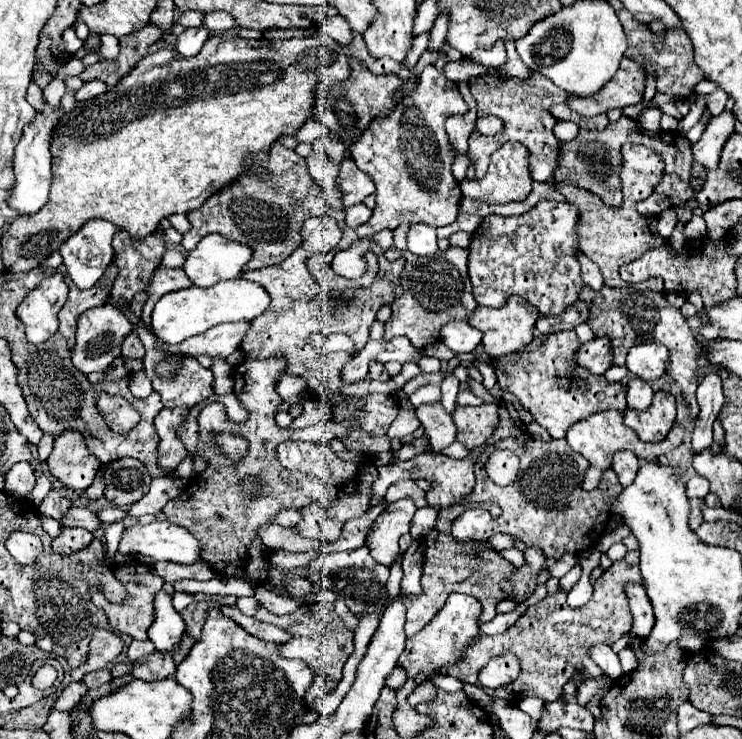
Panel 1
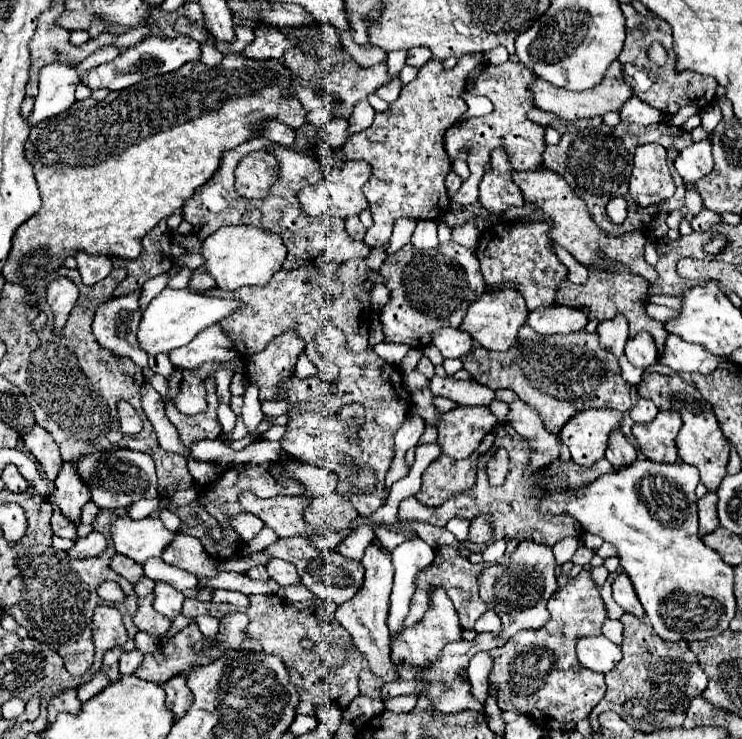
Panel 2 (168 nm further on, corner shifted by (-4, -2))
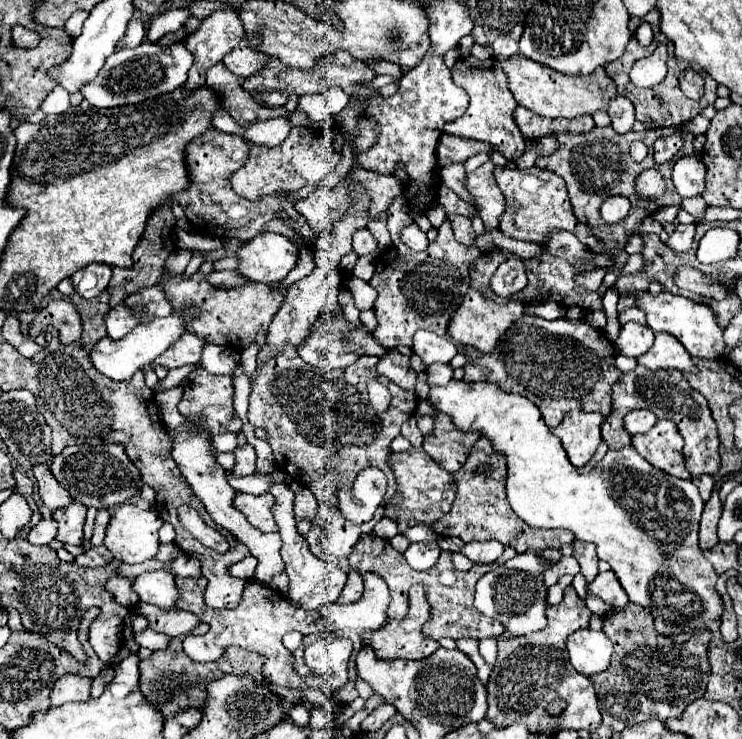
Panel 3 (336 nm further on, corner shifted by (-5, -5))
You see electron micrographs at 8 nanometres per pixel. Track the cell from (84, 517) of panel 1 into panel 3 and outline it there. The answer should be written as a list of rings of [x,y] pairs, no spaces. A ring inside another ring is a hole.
[[[53,518],[41,520],[29,532],[29,542],[31,544],[49,544],[53,540],[55,540],[55,520]]]

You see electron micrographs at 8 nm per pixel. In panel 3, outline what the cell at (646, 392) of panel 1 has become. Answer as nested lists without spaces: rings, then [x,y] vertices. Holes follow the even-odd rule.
[[[633,410],[625,418],[625,430],[633,436],[633,434],[639,434],[639,432],[651,430],[651,426],[655,426],[655,422],[657,422],[657,418],[651,410]]]

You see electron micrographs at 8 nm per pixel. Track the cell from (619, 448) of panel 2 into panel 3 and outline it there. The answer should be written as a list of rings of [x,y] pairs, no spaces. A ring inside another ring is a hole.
[[[637,366],[629,374],[623,374],[619,382],[613,386],[613,412],[607,416],[607,420],[601,426],[603,440],[607,443],[609,449],[620,450],[626,446],[632,445],[629,434],[623,427],[623,417],[633,410],[642,408],[657,408],[655,412],[657,418],[673,418],[679,424],[679,432],[685,440],[683,447],[683,456],[685,468],[693,478],[699,478],[703,474],[715,476],[721,468],[721,456],[719,456],[719,434],[715,420],[711,416],[711,410],[707,406],[707,400],[689,386],[689,382],[683,378],[679,370],[647,370],[645,366]],[[638,392],[643,392],[639,394]],[[679,392],[689,392],[689,396],[679,394]],[[659,400],[659,402],[655,402]]]

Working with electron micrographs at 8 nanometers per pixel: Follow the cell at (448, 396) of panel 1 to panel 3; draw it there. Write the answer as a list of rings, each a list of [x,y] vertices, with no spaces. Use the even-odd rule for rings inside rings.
[[[451,380],[445,386],[433,386],[429,390],[429,402],[439,412],[449,414],[459,430],[467,432],[479,428],[481,436],[489,438],[493,442],[493,448],[507,456],[507,500],[523,522],[533,528],[567,528],[575,534],[577,540],[597,544],[597,556],[609,562],[629,600],[651,610],[655,630],[659,634],[699,634],[707,630],[711,622],[723,616],[723,598],[715,590],[719,576],[701,554],[697,542],[699,528],[675,528],[687,524],[699,526],[703,500],[693,480],[675,478],[661,472],[633,448],[617,450],[619,456],[613,458],[611,466],[593,468],[587,474],[577,474],[577,470],[571,470],[571,462],[563,452],[563,446],[555,442],[559,438],[551,434],[551,430],[543,422],[539,408],[519,394],[503,392],[497,384],[467,384],[463,380]]]

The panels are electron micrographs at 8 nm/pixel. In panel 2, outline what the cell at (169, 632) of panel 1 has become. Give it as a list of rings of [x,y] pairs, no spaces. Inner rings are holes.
[[[154,581],[154,609],[162,615],[166,615],[168,619],[176,619],[180,615],[180,609],[182,609],[182,601],[184,601],[184,595],[174,589],[170,583],[166,581]]]

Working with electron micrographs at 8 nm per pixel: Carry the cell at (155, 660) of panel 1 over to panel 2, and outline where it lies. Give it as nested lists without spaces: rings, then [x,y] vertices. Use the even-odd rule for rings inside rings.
[[[178,675],[170,679],[170,683],[164,683],[166,701],[170,711],[174,713],[174,721],[182,719],[190,707],[190,689],[186,687],[186,675]]]

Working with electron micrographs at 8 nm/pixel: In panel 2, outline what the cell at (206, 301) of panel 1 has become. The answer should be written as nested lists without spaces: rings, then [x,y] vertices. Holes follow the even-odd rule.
[[[164,289],[160,295],[156,295],[150,305],[146,307],[140,327],[138,327],[138,345],[148,355],[168,353],[176,347],[182,347],[194,339],[194,335],[210,325],[216,325],[224,319],[224,315],[230,315],[230,311],[236,311],[240,303],[232,299],[217,298],[212,296],[192,293],[192,291],[176,291],[176,289]]]

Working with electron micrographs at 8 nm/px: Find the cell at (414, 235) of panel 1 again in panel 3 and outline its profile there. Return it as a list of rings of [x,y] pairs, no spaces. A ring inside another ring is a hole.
[[[411,224],[407,226],[403,232],[401,232],[401,240],[415,252],[421,252],[429,246],[429,240],[427,240],[427,234],[417,226],[417,224]]]

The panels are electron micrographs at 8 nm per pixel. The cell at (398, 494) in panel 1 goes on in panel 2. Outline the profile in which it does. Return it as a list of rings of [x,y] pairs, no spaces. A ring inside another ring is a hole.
[[[500,423],[494,427],[494,443],[498,447],[506,447],[510,453],[510,469],[506,473],[506,481],[500,487],[492,487],[488,483],[486,471],[478,469],[478,477],[476,477],[476,485],[464,493],[454,495],[452,499],[448,499],[442,507],[426,507],[422,505],[414,496],[404,499],[400,503],[400,517],[407,521],[427,522],[432,525],[446,525],[452,517],[460,517],[460,519],[476,519],[478,515],[488,515],[488,521],[494,529],[494,537],[492,542],[501,539],[534,539],[536,543],[544,543],[548,547],[556,545],[560,539],[568,537],[568,535],[582,535],[578,523],[574,523],[570,517],[560,515],[560,517],[552,517],[552,515],[542,515],[538,513],[536,505],[538,499],[542,497],[542,493],[546,493],[548,489],[580,489],[586,483],[594,481],[598,475],[604,475],[602,467],[596,467],[598,463],[594,463],[592,467],[582,467],[582,465],[574,465],[574,461],[554,461],[550,467],[546,467],[544,471],[534,473],[532,477],[526,475],[526,459],[530,457],[528,453],[528,443],[524,443],[524,439],[518,439],[518,435],[514,435],[514,431],[510,429],[510,425]]]

